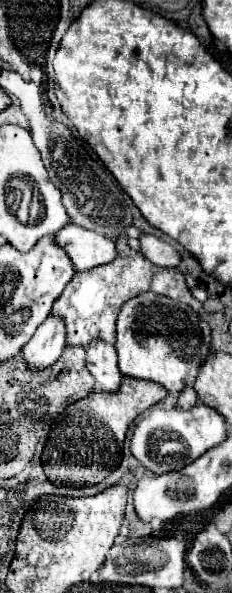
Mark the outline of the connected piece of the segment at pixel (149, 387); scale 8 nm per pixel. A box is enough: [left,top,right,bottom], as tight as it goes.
[41,380,167,486]

